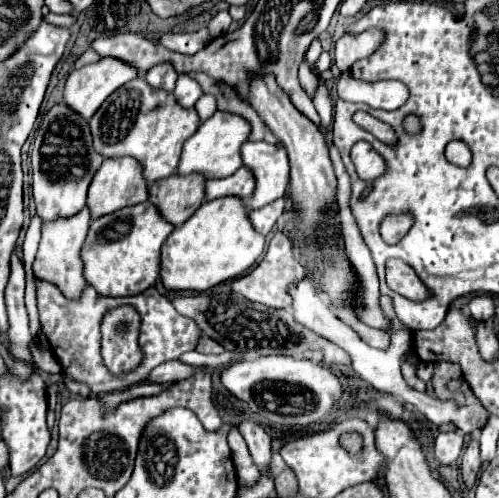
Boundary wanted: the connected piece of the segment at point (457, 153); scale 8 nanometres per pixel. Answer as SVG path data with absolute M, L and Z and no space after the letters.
M452 141L448 147L446 147L446 159L454 165L460 165L460 167L468 167L470 161L472 161L472 153L468 147L462 145L462 141Z

